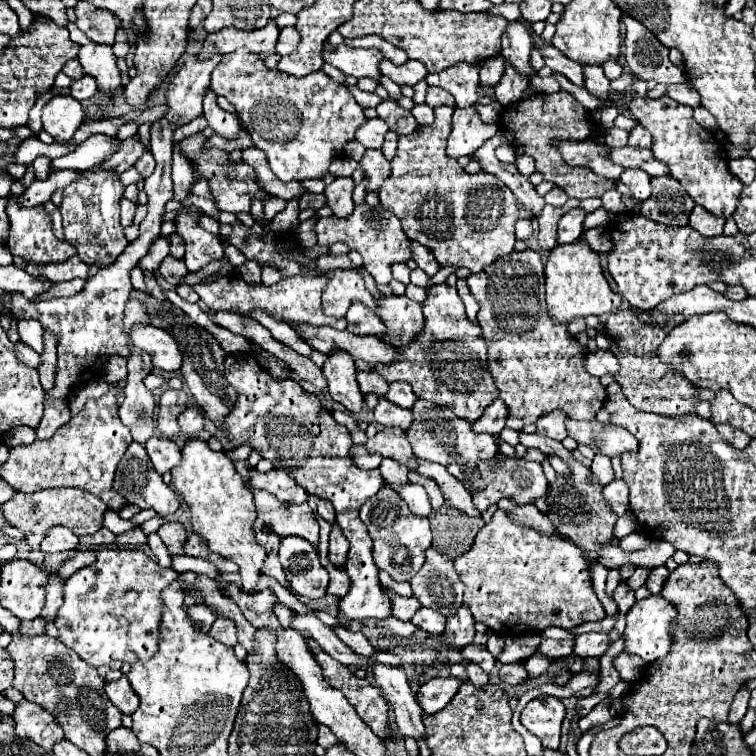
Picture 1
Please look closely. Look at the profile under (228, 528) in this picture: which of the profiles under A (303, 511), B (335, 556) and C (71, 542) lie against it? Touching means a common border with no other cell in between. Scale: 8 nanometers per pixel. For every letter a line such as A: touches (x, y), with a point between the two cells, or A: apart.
A: touches (255, 509)
B: apart
C: apart

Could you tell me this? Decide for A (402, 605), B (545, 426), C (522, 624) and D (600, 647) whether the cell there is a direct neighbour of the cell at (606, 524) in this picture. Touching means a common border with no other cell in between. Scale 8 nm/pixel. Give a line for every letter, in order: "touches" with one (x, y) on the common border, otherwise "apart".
A: apart
B: touches (548, 438)
C: touches (572, 541)
D: apart

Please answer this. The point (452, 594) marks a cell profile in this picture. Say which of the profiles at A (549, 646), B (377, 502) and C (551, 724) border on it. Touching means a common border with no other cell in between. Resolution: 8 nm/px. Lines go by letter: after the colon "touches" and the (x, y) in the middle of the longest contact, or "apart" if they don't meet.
A: apart
B: touches (423, 563)
C: apart

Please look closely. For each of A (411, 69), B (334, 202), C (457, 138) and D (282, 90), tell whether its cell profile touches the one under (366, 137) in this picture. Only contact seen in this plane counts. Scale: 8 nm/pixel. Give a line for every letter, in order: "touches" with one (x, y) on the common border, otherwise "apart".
A: apart
B: apart
C: apart
D: touches (359, 128)

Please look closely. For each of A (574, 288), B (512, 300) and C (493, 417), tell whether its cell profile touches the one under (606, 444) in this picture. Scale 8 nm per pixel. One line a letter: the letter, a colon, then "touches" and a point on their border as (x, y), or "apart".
A: apart
B: touches (581, 420)
C: apart

